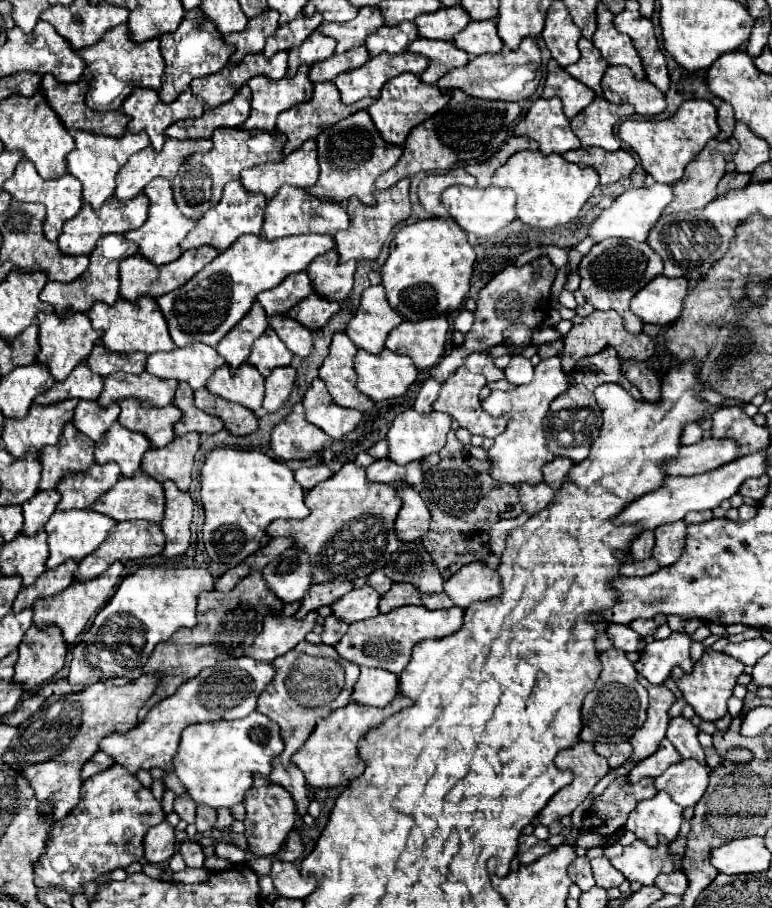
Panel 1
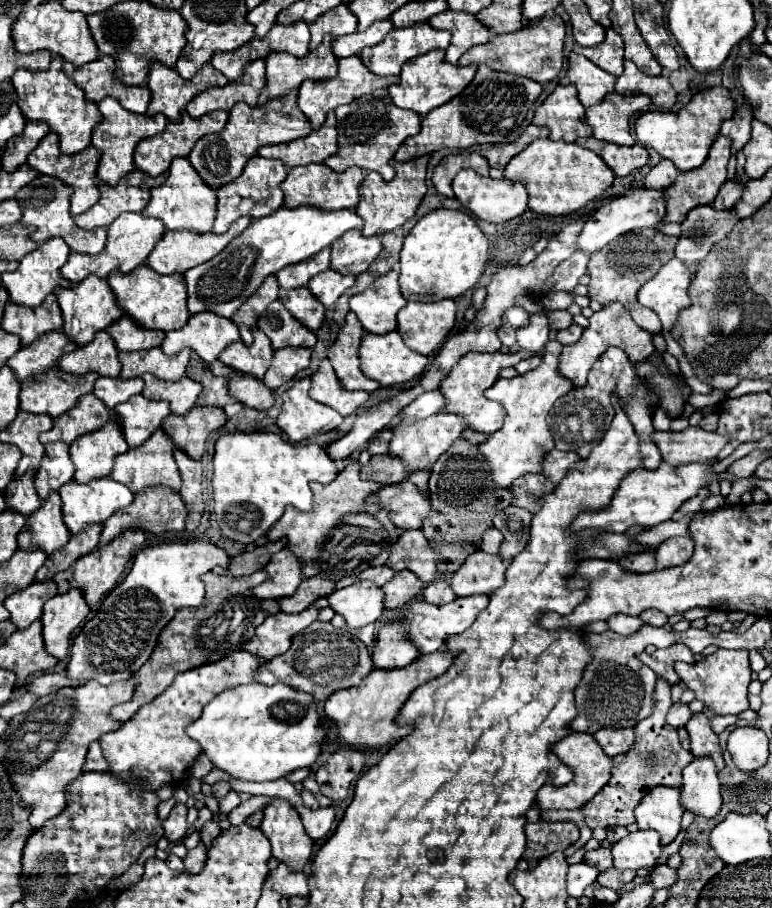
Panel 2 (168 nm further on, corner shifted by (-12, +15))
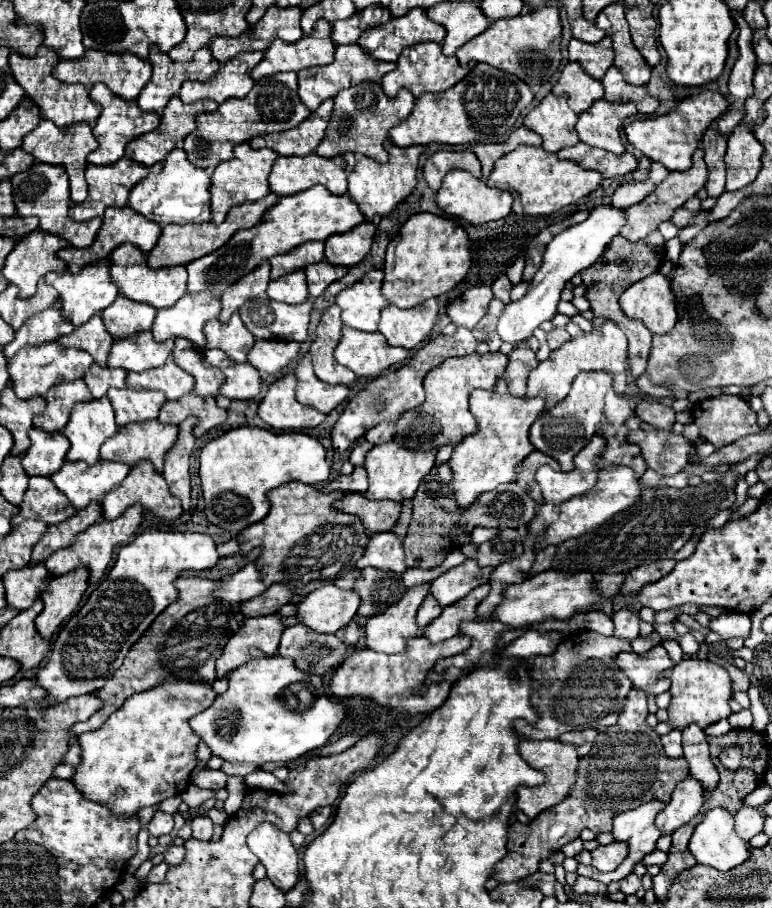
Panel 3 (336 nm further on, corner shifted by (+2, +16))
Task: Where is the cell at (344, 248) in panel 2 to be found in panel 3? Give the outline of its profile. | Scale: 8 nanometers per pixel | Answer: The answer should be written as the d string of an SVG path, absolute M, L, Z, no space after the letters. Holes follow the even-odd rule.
M362 222L360 228L352 228L352 232L344 232L340 236L330 236L324 244L324 260L334 266L354 266L362 262L362 258L368 254L372 238L376 232L376 224Z

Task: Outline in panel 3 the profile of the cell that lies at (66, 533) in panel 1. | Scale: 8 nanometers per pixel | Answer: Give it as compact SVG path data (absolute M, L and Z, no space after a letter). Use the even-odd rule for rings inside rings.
M64 464L60 472L52 476L54 486L70 500L78 510L86 508L90 502L102 502L108 492L112 492L128 476L126 464Z

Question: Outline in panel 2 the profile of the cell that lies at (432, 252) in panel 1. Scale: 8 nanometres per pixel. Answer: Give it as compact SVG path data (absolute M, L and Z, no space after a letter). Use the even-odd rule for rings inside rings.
M434 209L424 215L404 239L400 251L400 293L406 301L422 303L456 299L480 281L486 259L488 239L472 215L452 209Z

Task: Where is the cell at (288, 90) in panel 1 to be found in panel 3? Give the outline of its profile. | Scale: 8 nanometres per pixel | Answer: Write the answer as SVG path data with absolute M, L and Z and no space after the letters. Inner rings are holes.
M318 20L310 36L302 36L294 44L276 40L264 52L264 60L254 66L252 80L260 80L278 72L300 72L310 66L326 66L334 60L334 44L330 40L330 24Z

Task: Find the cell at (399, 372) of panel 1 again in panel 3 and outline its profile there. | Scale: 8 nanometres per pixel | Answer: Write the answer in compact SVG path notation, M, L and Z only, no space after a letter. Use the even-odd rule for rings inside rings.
M344 326L340 344L334 350L338 364L350 368L356 376L376 378L406 362L410 352L406 348L390 346L380 332L356 332Z

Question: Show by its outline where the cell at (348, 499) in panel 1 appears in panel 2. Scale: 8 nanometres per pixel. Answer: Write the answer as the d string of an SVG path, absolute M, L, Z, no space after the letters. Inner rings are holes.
M352 461L336 475L332 483L312 485L314 505L310 511L290 509L288 505L278 523L270 529L270 533L266 533L266 539L288 539L288 549L294 549L294 555L302 557L304 577L324 575L338 581L340 575L360 573L368 567L384 565L390 547L402 531L394 527L388 511L384 511L380 505L366 503L366 497L378 489L380 485L374 481L360 479L360 465L358 461Z

